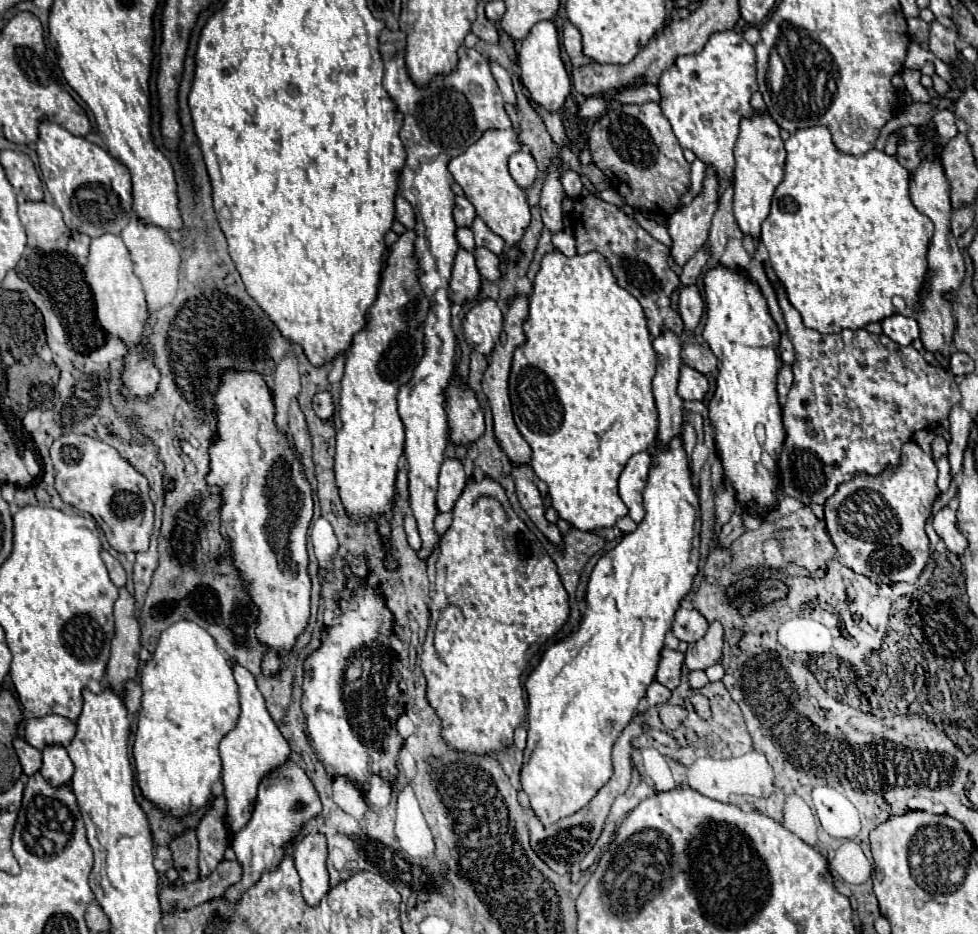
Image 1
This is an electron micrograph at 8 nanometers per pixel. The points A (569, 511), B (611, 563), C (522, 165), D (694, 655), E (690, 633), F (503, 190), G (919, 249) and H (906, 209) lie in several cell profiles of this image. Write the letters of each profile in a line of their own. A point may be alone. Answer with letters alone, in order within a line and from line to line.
A
B
C
D
E
F
G H

